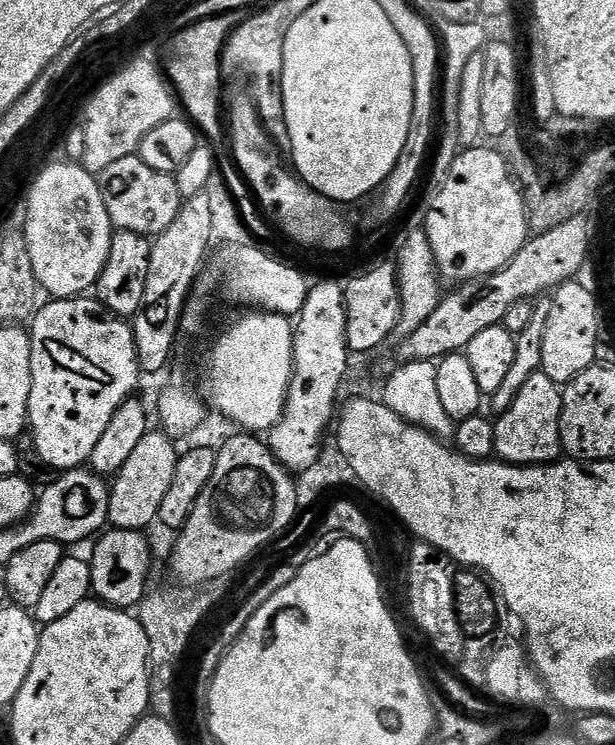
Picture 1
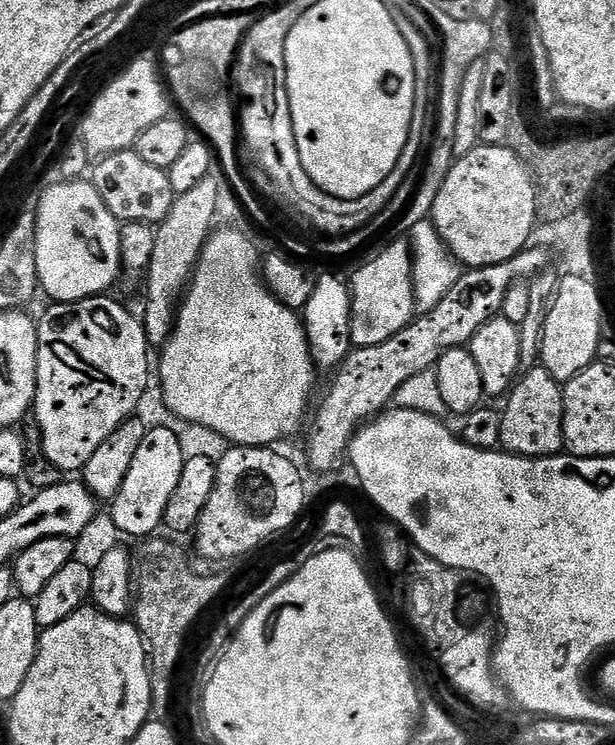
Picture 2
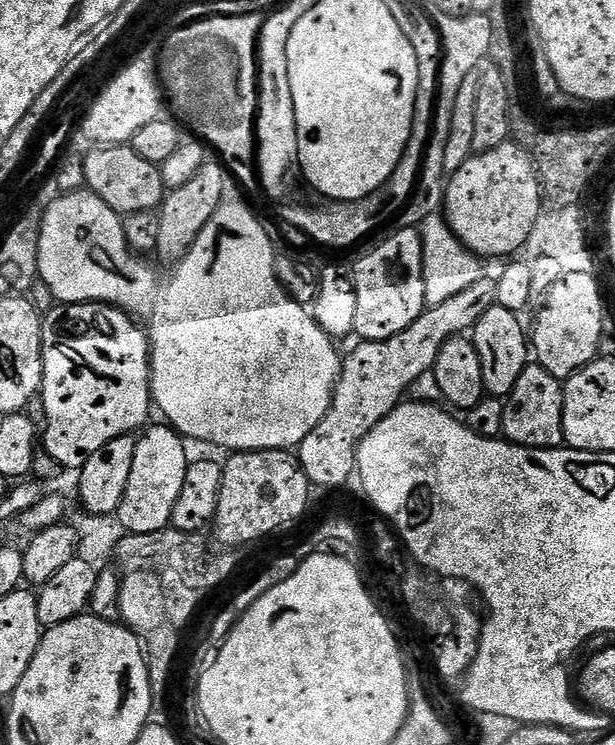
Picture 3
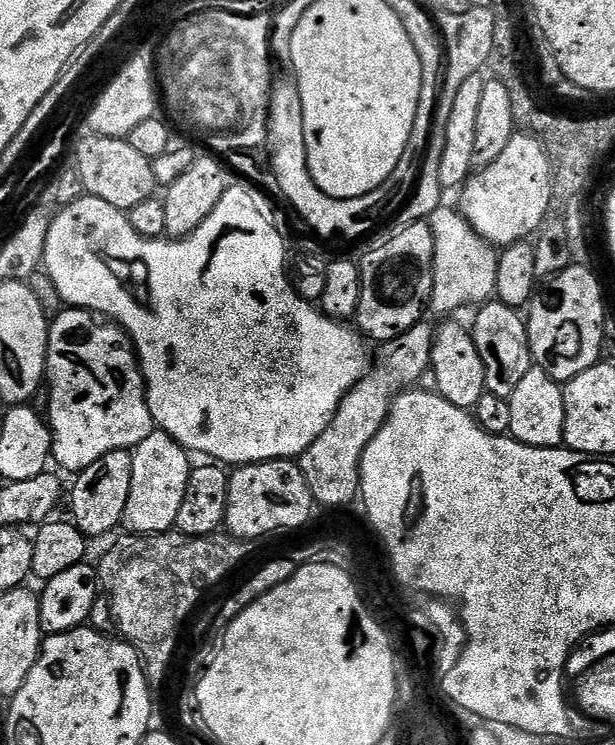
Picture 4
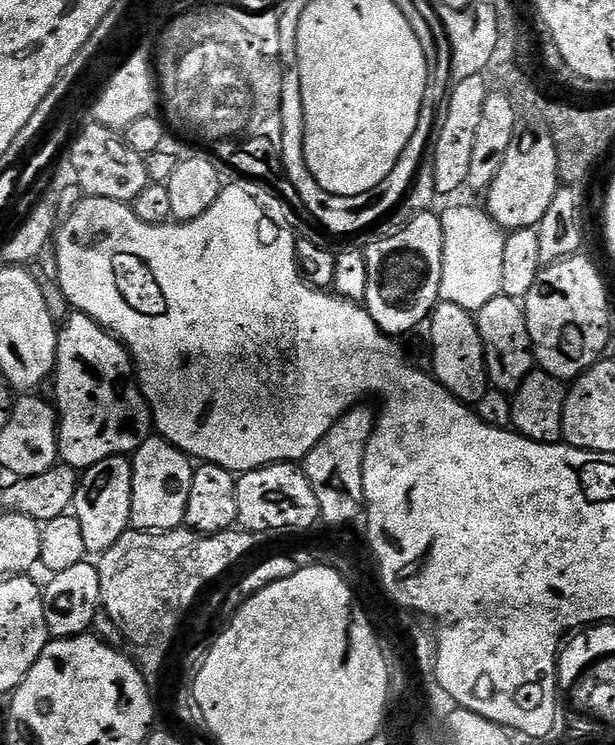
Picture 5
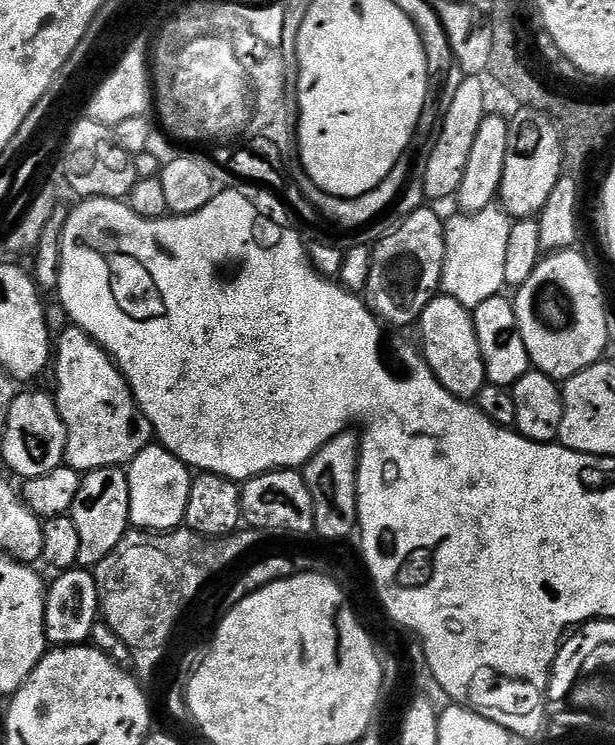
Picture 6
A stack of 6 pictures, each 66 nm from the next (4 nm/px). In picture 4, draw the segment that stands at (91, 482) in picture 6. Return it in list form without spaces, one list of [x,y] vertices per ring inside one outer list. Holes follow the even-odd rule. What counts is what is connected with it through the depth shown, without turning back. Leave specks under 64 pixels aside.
[[[116,448],[110,454],[102,454],[94,466],[86,466],[75,477],[76,485],[71,485],[70,500],[72,496],[71,519],[83,530],[84,535],[89,538],[104,536],[107,532],[112,532],[117,527],[121,527],[124,511],[126,510],[126,498],[130,498],[130,478],[132,477],[132,452],[126,448]]]

